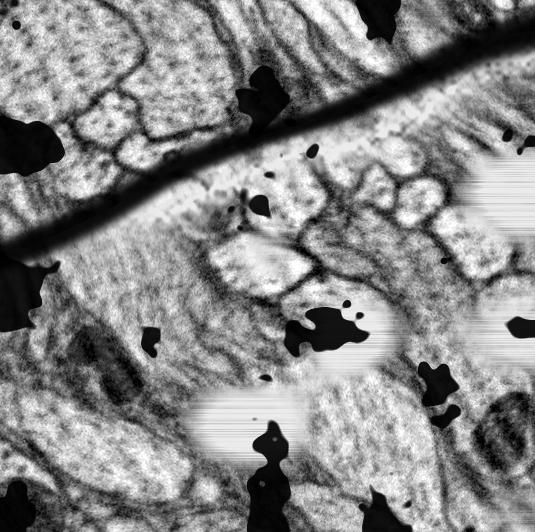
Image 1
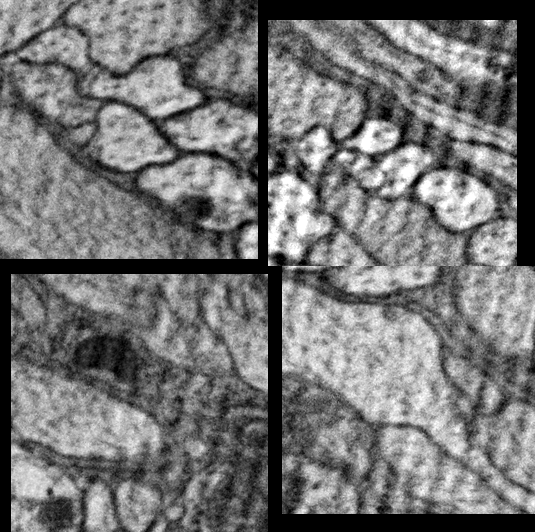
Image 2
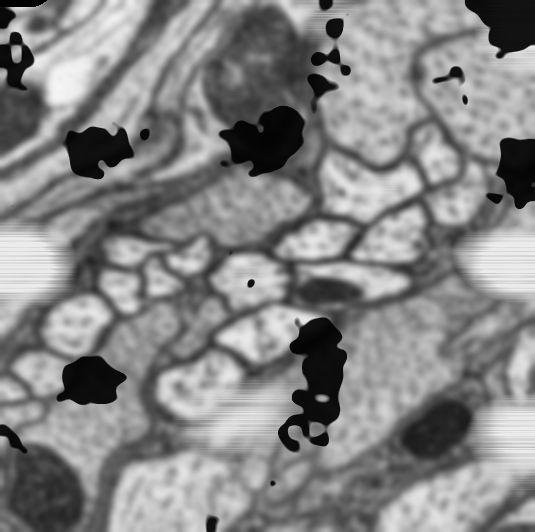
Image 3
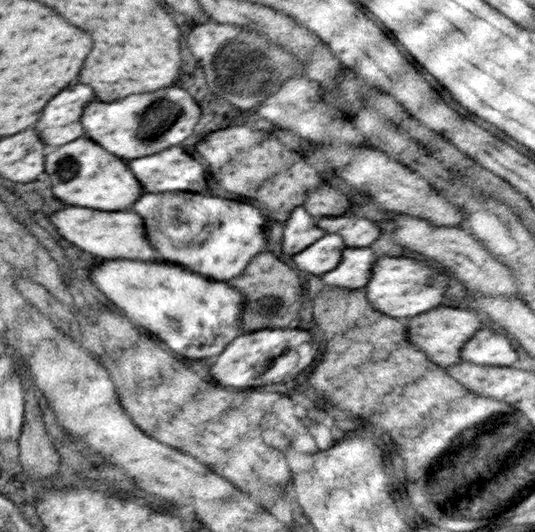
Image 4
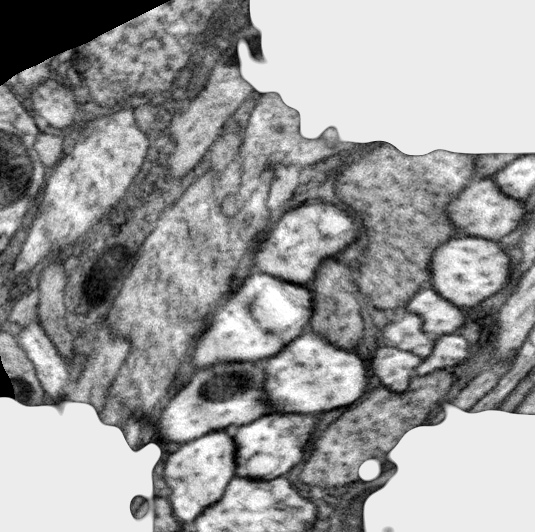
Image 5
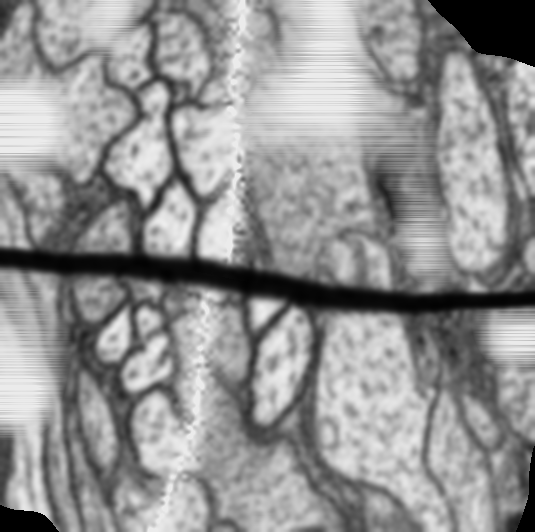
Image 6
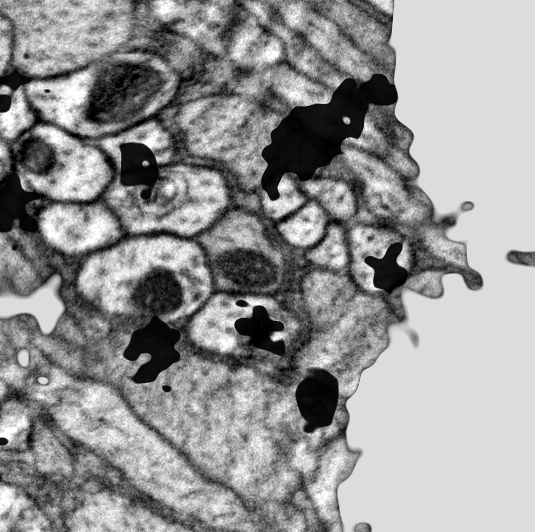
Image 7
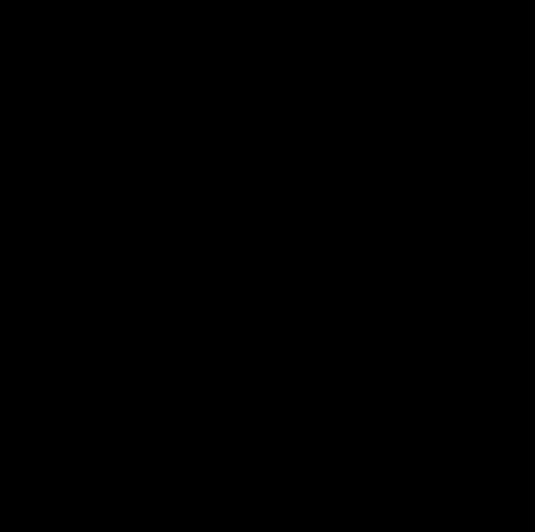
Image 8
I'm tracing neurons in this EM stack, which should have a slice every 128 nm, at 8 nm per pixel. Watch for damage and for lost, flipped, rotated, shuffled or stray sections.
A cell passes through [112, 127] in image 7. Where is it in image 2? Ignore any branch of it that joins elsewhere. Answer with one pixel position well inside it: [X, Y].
[158, 87]

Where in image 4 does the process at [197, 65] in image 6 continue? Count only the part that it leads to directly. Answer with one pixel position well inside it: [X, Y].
[19, 157]

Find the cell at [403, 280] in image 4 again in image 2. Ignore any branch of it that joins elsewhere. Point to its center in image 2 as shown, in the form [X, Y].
[462, 201]

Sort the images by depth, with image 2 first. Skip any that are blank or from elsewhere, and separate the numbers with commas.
2, 6, 1, 3, 5, 4, 7

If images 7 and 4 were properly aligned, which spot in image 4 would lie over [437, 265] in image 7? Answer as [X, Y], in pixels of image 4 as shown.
[450, 311]

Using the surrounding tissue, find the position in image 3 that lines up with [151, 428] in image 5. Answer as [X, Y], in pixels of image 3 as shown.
[441, 287]

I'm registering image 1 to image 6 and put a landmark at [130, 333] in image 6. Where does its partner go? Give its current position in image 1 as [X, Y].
[402, 163]

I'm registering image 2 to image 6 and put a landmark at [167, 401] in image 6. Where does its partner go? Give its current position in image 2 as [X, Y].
[410, 208]

